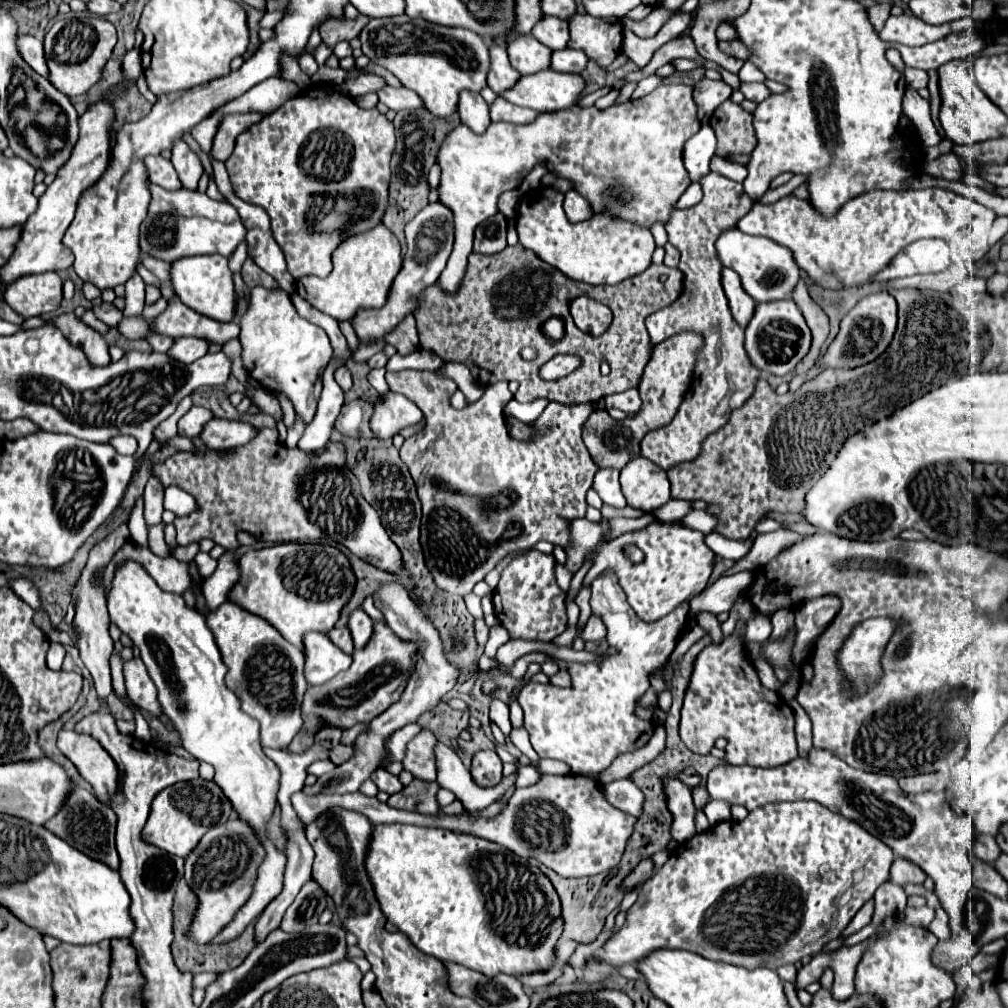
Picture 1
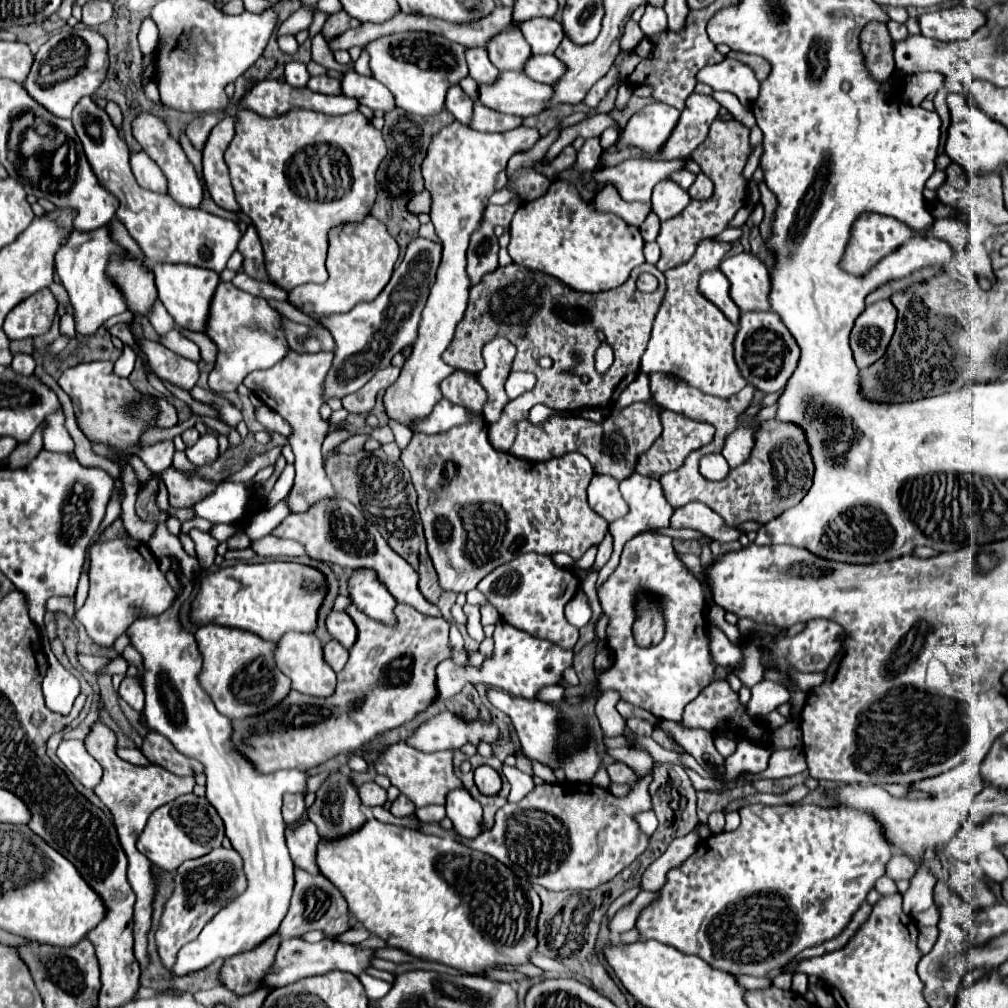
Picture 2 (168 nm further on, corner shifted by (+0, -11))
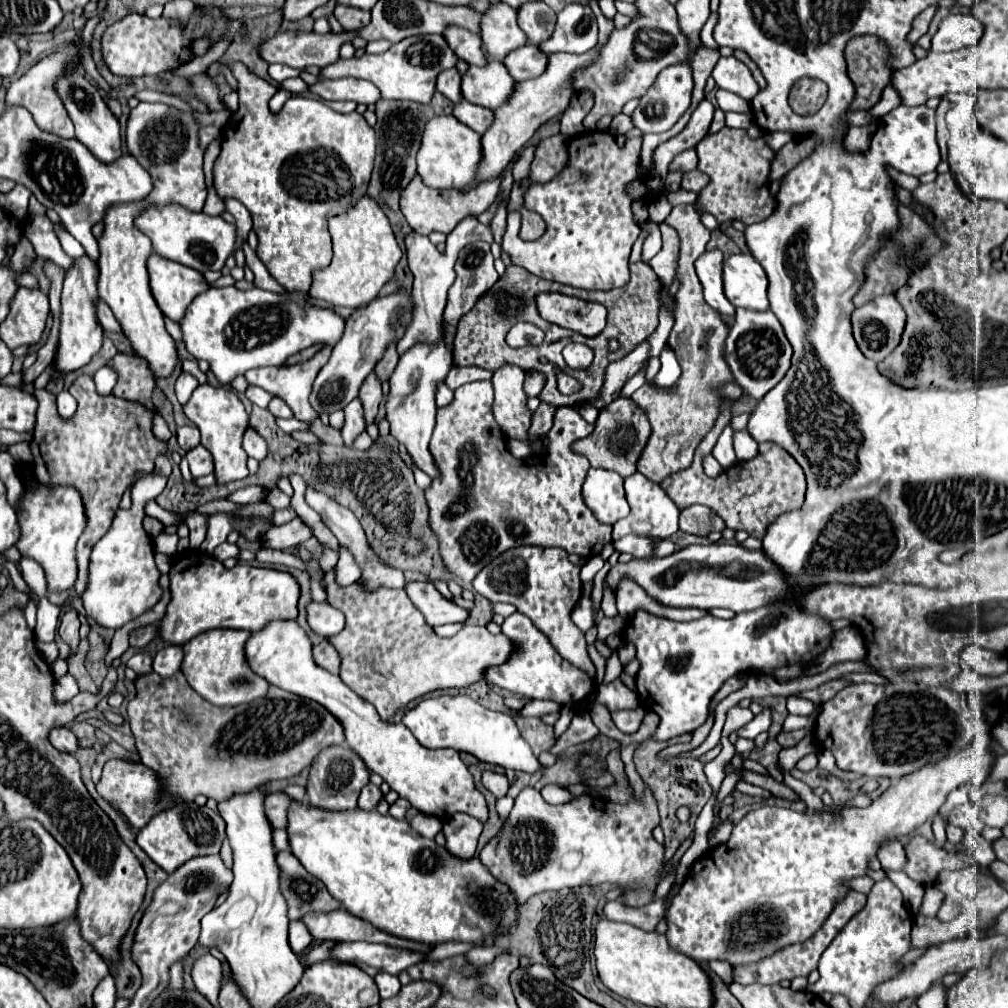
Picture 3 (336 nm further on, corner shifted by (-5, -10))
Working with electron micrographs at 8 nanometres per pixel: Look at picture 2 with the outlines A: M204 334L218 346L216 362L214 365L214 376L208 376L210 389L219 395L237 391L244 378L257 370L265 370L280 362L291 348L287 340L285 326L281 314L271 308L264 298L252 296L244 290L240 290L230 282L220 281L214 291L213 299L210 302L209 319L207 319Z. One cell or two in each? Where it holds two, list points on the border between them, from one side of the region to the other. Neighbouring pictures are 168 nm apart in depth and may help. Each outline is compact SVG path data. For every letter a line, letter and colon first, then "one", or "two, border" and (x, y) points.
A: one

